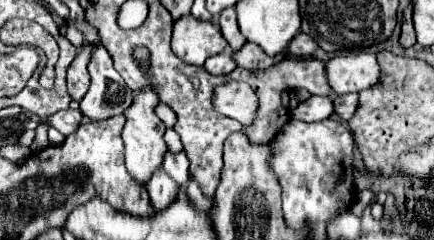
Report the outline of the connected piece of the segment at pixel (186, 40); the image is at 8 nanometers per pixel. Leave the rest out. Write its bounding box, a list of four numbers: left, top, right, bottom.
[172,16,228,66]

